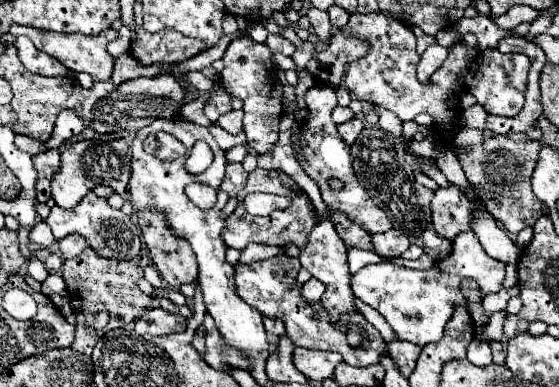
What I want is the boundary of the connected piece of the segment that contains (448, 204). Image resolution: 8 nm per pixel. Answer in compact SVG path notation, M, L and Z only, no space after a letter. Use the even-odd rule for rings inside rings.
M449 184L447 188L437 188L433 192L431 200L433 226L447 240L453 240L459 232L471 230L469 226L471 210L473 208L469 206L465 192L453 184Z

